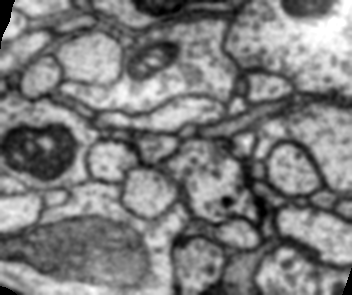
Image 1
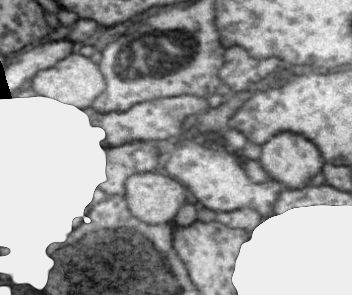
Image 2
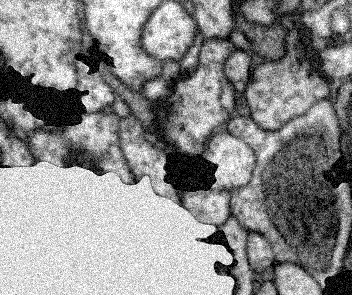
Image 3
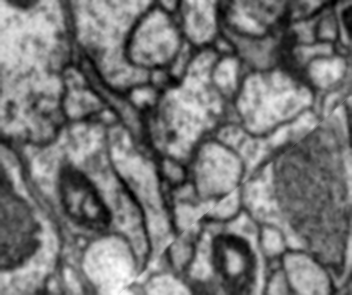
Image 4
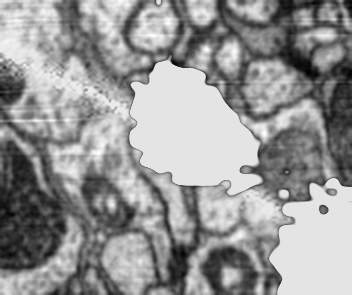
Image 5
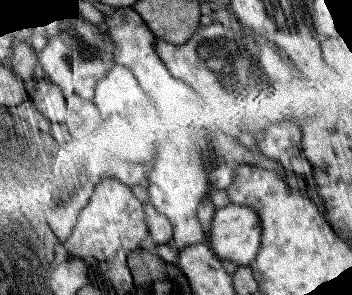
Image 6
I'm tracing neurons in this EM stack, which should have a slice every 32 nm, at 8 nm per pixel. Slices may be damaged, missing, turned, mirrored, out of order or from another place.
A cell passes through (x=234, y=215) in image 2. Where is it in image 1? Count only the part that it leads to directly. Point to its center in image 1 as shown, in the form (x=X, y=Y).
(x=240, y=235)

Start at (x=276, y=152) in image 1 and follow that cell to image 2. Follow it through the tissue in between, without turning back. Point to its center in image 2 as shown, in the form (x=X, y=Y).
(x=290, y=160)

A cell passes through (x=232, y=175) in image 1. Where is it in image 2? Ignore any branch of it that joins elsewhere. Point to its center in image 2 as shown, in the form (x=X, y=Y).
(x=214, y=177)

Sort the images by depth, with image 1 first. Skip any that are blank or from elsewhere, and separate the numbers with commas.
1, 5, 4, 3, 6, 2

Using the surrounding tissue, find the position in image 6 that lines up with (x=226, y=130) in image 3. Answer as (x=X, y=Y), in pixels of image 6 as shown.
(x=144, y=165)

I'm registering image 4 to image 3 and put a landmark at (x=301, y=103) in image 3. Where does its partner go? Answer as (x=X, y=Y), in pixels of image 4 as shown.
(x=289, y=112)

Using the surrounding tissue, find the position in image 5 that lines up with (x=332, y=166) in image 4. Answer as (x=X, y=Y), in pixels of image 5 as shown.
(x=311, y=170)

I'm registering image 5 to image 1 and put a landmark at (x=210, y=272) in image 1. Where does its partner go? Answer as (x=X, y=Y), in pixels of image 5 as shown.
(x=274, y=69)

